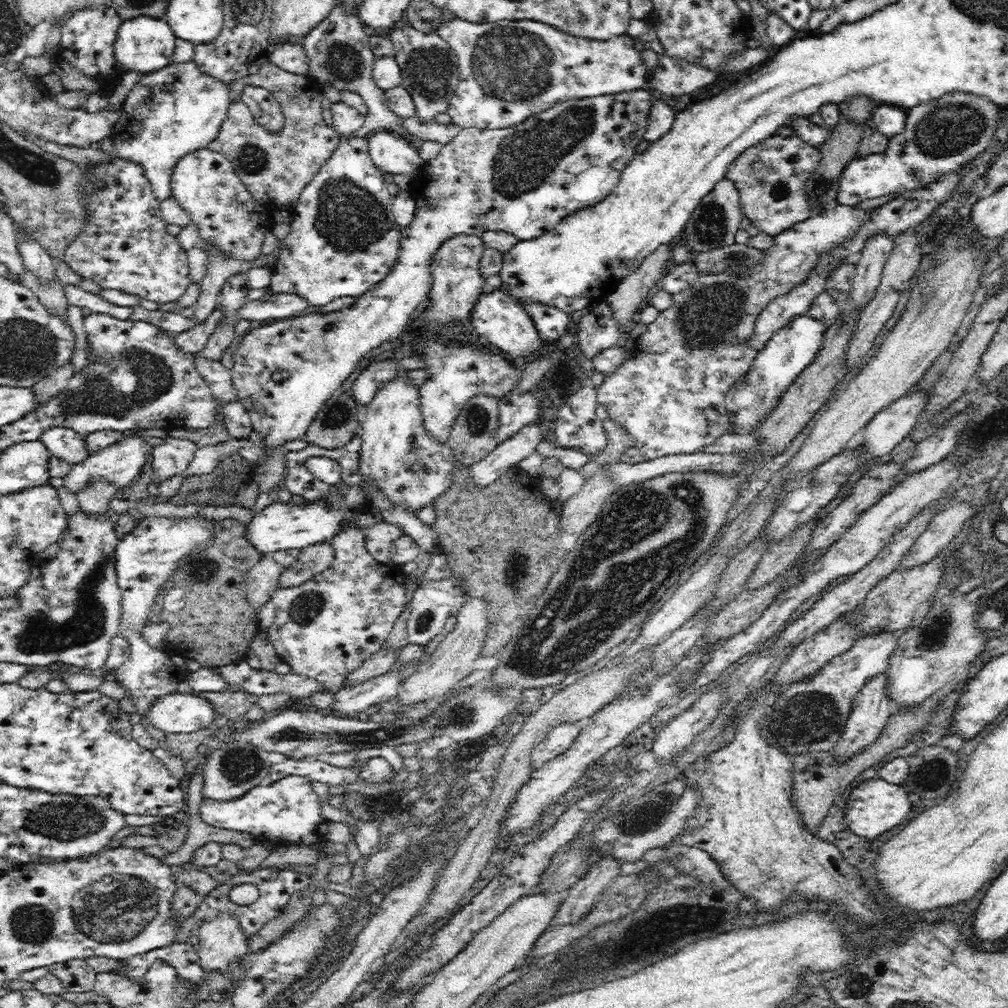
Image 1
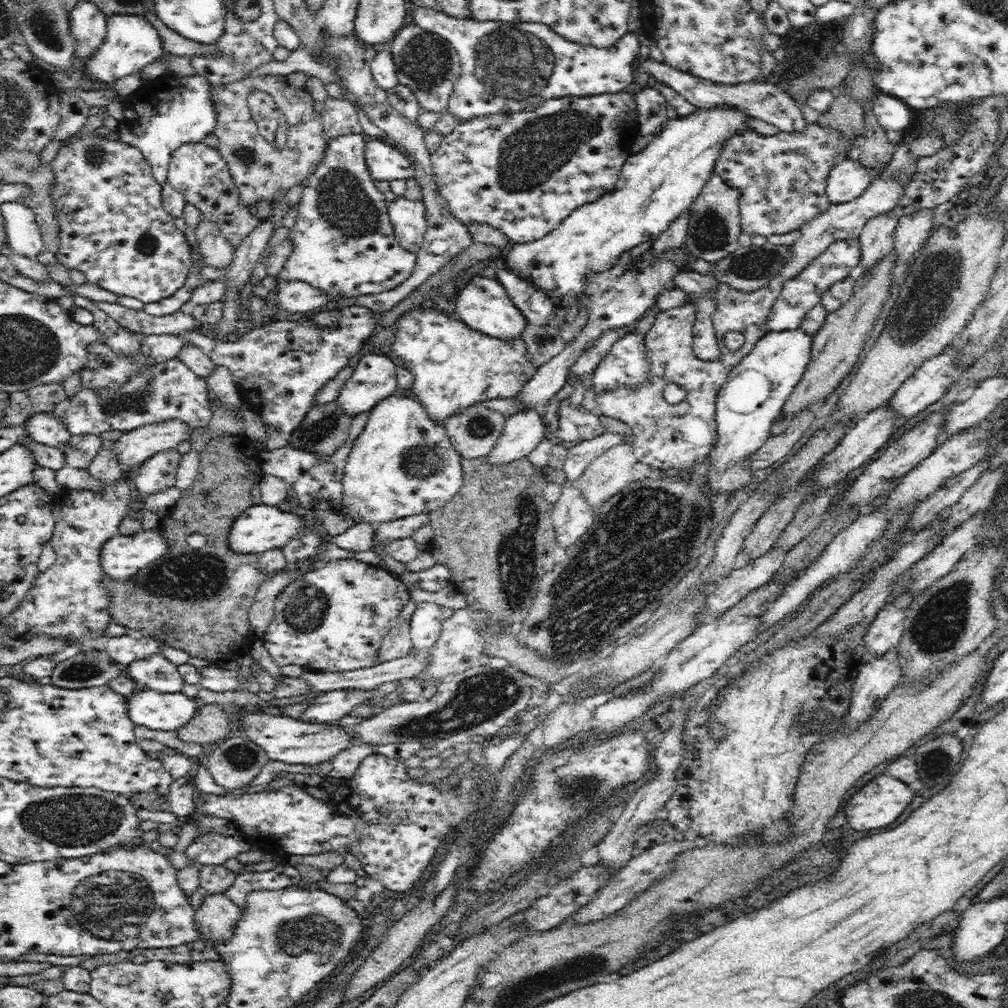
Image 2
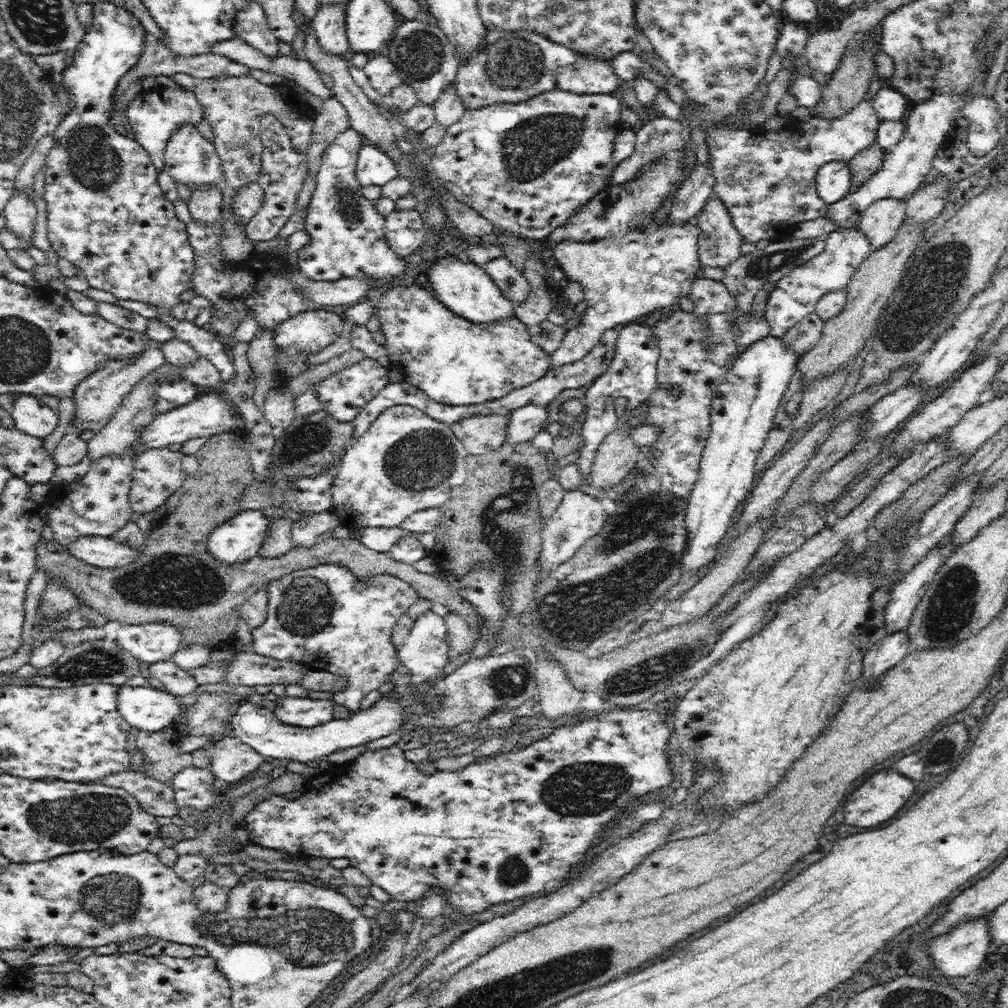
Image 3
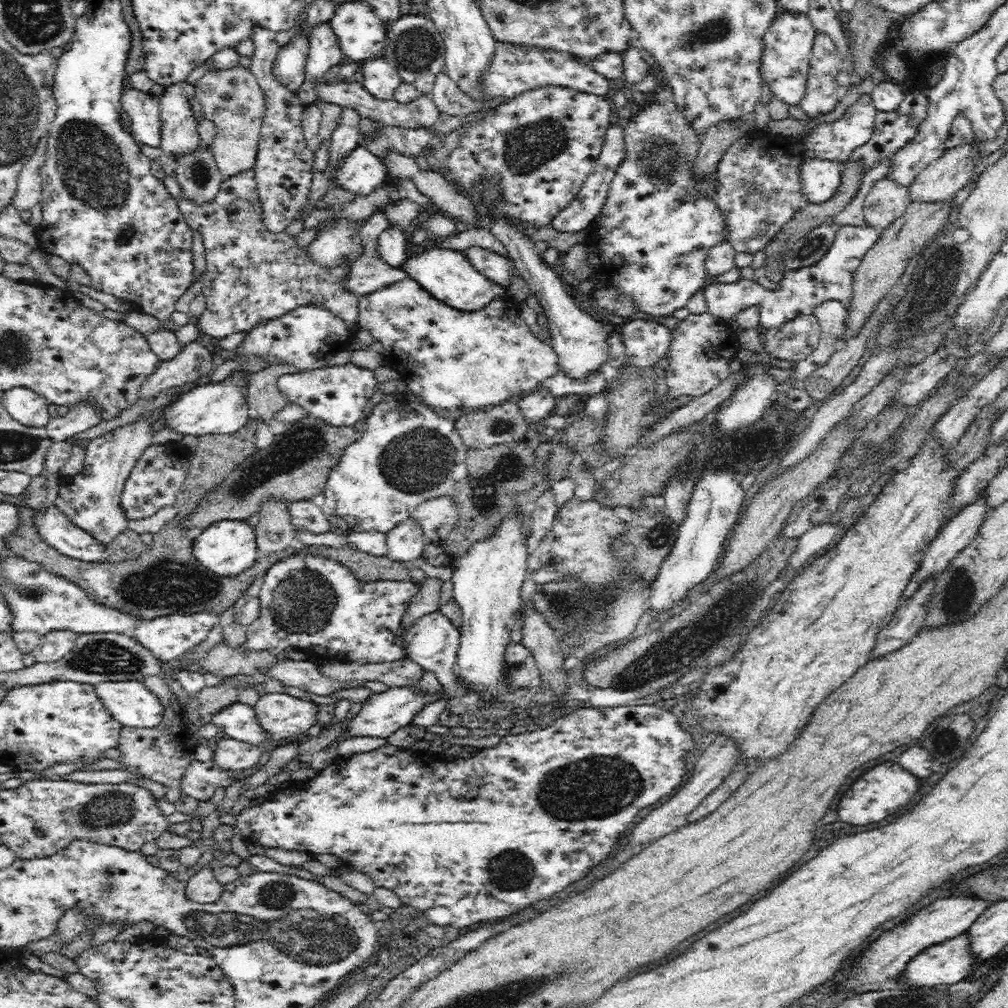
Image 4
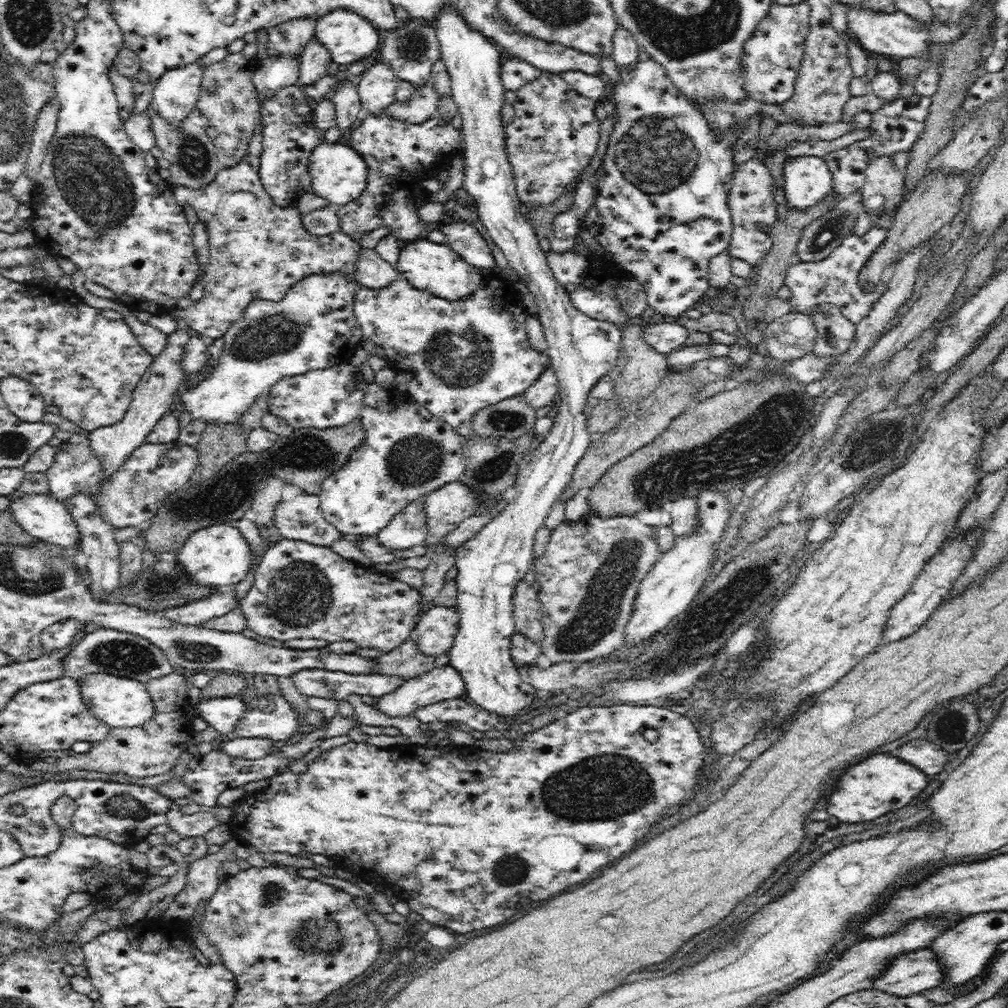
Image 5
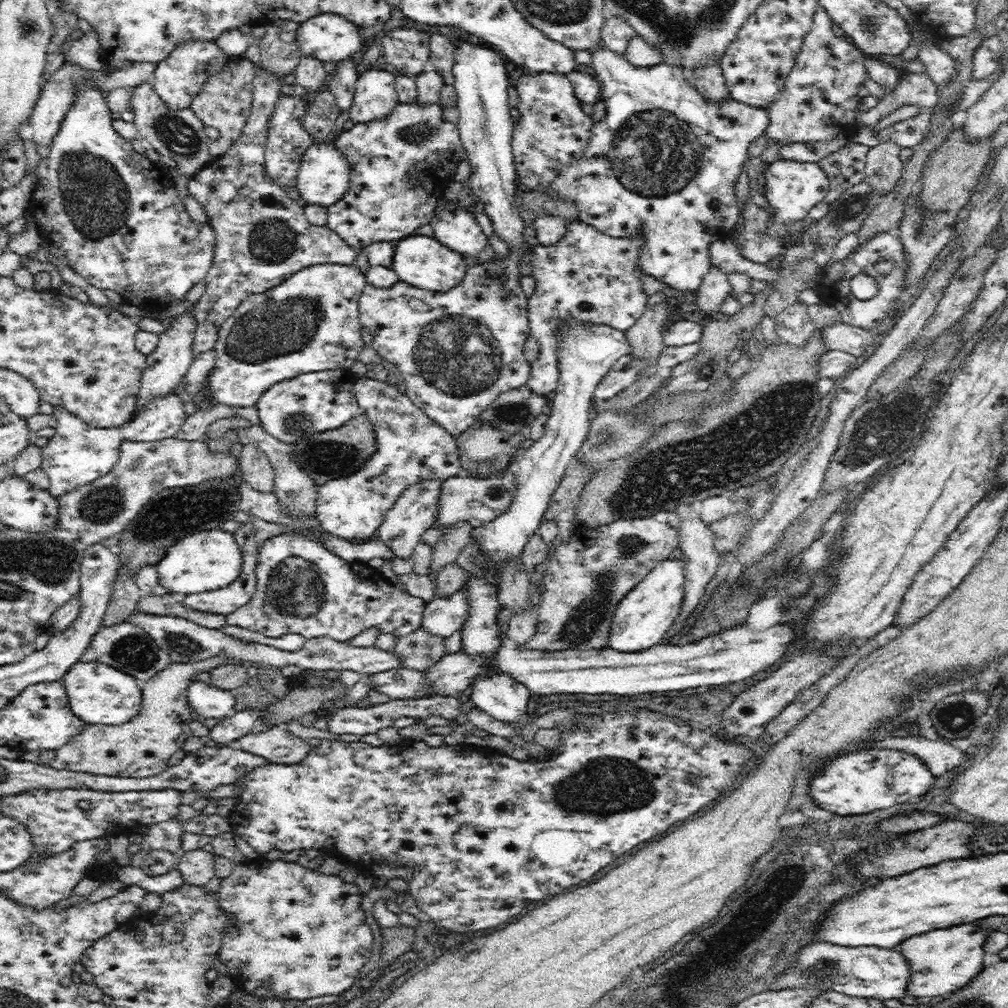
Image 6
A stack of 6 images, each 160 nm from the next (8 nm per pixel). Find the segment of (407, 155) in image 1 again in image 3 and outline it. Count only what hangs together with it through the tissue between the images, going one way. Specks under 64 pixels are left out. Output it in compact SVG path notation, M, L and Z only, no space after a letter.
M374 145L360 148L354 172L359 187L383 186L396 177L394 163Z

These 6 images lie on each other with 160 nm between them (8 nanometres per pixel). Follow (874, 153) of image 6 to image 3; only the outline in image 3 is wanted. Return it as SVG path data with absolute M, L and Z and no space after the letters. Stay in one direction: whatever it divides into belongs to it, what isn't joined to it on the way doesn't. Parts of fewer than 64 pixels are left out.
M880 197L866 206L858 226L869 237L873 248L880 248L892 240L902 222L907 218L907 201L897 197Z

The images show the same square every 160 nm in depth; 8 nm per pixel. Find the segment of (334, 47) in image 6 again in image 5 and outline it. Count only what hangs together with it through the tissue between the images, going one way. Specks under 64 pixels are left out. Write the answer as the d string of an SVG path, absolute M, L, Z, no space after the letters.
M344 10L331 12L316 20L312 40L322 44L322 47L330 53L330 59L341 65L343 69L355 61L374 57L374 52L378 49L380 42L377 31L370 23L356 14Z

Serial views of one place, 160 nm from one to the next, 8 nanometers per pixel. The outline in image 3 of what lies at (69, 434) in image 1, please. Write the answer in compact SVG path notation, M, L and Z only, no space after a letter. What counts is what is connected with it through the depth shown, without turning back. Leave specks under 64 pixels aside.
M18 393L14 396L9 411L13 425L28 434L46 438L57 426L55 412L35 395Z

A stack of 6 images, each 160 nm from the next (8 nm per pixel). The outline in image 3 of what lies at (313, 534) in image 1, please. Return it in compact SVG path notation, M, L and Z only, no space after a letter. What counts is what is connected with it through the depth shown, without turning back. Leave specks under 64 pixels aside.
M260 511L242 512L241 515L234 515L230 520L214 526L206 536L206 554L210 558L216 559L218 563L226 567L238 566L245 563L248 559L256 556L261 547L264 534L267 530L267 518Z

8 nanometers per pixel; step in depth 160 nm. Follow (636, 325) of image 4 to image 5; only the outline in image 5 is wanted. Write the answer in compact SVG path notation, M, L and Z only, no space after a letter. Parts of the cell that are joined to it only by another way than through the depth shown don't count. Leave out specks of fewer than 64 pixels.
M676 322L650 324L645 330L648 344L664 354L682 346L688 340L688 336L690 336L689 328Z

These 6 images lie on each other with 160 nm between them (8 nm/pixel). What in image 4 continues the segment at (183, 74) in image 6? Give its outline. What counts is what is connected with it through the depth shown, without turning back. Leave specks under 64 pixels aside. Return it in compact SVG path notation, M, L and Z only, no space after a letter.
M189 78L175 81L165 86L157 97L161 148L168 157L170 154L188 152L198 146L200 141L193 116L195 85Z

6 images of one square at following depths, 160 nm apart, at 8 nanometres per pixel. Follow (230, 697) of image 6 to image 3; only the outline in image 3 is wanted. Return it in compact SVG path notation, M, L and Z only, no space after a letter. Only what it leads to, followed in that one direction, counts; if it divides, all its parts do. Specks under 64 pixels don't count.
M382 695L368 709L358 710L348 718L333 718L314 728L288 727L280 723L272 715L272 711L255 702L240 705L229 721L232 734L263 757L269 760L288 758L306 762L309 759L315 760L323 755L332 754L337 749L366 745L377 738L388 736L404 724L406 716L407 710L401 703L401 698Z

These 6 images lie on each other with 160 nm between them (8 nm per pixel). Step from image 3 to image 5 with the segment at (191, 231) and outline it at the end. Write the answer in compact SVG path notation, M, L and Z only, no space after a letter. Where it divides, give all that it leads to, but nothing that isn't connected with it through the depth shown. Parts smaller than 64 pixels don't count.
M267 57L262 59L254 66L252 74L252 84L254 94L258 97L258 116L252 128L250 138L246 142L246 152L239 157L236 164L221 167L216 172L215 180L200 187L190 188L183 185L173 186L172 193L176 200L181 204L188 204L195 210L199 220L207 227L209 232L209 256L208 262L201 276L203 281L204 294L200 300L191 302L184 308L174 308L168 315L172 319L182 318L192 331L202 334L205 338L220 338L226 329L240 314L250 300L262 299L278 301L286 288L295 281L302 280L314 272L348 272L350 276L355 276L357 264L360 259L361 246L358 241L342 234L338 229L331 229L330 232L317 234L310 232L303 223L298 208L293 205L282 206L276 204L270 193L265 189L260 176L261 156L263 153L263 126L261 114L263 104L269 101L276 92L284 90L286 86L297 84L298 64L300 59L290 57L274 58Z

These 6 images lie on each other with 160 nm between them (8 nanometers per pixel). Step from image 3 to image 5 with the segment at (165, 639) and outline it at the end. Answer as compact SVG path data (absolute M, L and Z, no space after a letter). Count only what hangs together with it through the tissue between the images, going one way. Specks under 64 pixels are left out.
M235 586L214 589L208 596L186 602L182 606L172 606L165 612L172 620L200 625L202 620L222 616L231 610L239 608L241 600L236 596L234 590Z

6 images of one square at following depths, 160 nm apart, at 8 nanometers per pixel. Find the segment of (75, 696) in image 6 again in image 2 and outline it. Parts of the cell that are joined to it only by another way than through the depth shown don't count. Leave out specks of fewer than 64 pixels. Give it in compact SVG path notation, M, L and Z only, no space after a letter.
M149 688L125 697L130 722L150 730L178 730L192 718L199 703L181 692L172 694Z

